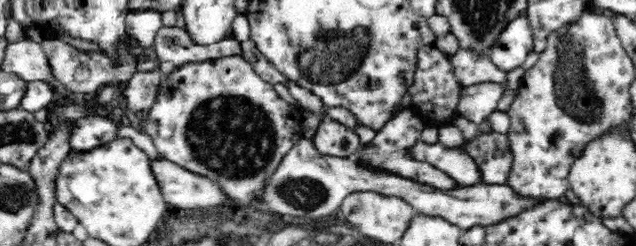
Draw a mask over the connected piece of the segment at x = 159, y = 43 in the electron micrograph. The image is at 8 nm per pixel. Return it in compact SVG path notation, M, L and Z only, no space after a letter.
M181 24L160 26L155 33L152 48L158 59L158 68L162 77L166 77L174 68L189 61L203 62L230 55L242 56L242 41L234 37L234 33L208 45L194 42Z

